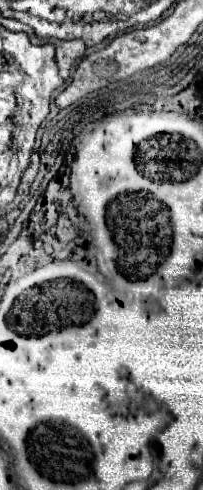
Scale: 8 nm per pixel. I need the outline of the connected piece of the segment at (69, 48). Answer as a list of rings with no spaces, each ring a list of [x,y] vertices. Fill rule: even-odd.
[[[53,40],[51,42],[55,46],[55,58],[57,58],[57,66],[59,66],[59,74],[61,78],[69,78],[71,74],[71,66],[85,54],[85,44],[83,40]]]

